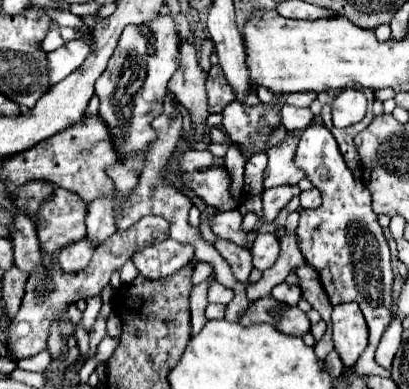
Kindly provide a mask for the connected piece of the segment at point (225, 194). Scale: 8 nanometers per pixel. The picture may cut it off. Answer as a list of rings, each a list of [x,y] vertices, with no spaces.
[[[209,167],[207,171],[185,173],[183,183],[215,209],[227,211],[237,207],[237,203],[229,197],[229,173],[223,167]]]

